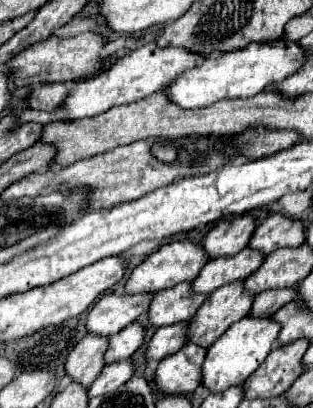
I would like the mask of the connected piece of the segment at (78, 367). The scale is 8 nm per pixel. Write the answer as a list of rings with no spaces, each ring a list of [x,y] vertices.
[[[88,334],[68,356],[66,362],[66,374],[76,380],[82,382],[82,386],[90,386],[98,374],[102,372],[102,368],[106,366],[104,362],[104,352],[108,348],[108,338],[106,336],[98,336],[98,334]]]

